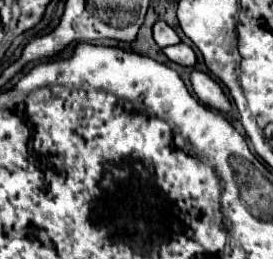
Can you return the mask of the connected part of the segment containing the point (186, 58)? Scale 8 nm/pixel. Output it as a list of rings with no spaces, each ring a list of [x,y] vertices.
[[[183,42],[181,44],[175,44],[171,48],[163,48],[163,52],[165,52],[165,56],[169,60],[173,60],[173,62],[177,62],[181,66],[195,66],[195,62],[197,62],[197,56],[191,50],[191,46],[187,46]]]

